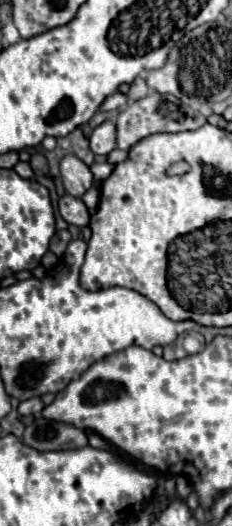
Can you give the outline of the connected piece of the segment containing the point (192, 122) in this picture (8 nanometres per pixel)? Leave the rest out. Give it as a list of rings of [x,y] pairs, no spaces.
[[[152,93],[146,95],[144,99],[138,99],[134,103],[130,103],[116,121],[116,129],[118,129],[118,149],[130,149],[134,143],[138,143],[140,139],[154,135],[154,133],[178,133],[178,131],[190,131],[190,129],[198,129],[206,123],[206,117],[194,109],[190,109],[188,105],[184,105],[178,97],[174,95],[162,95],[162,93]]]

